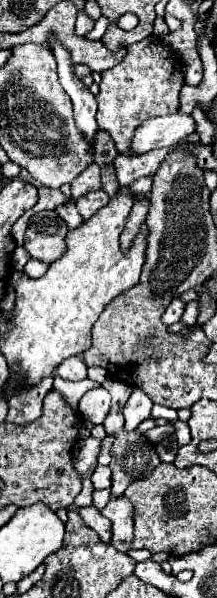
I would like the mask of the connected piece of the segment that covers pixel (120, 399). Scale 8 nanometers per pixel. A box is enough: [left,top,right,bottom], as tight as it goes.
[102,381,160,497]

